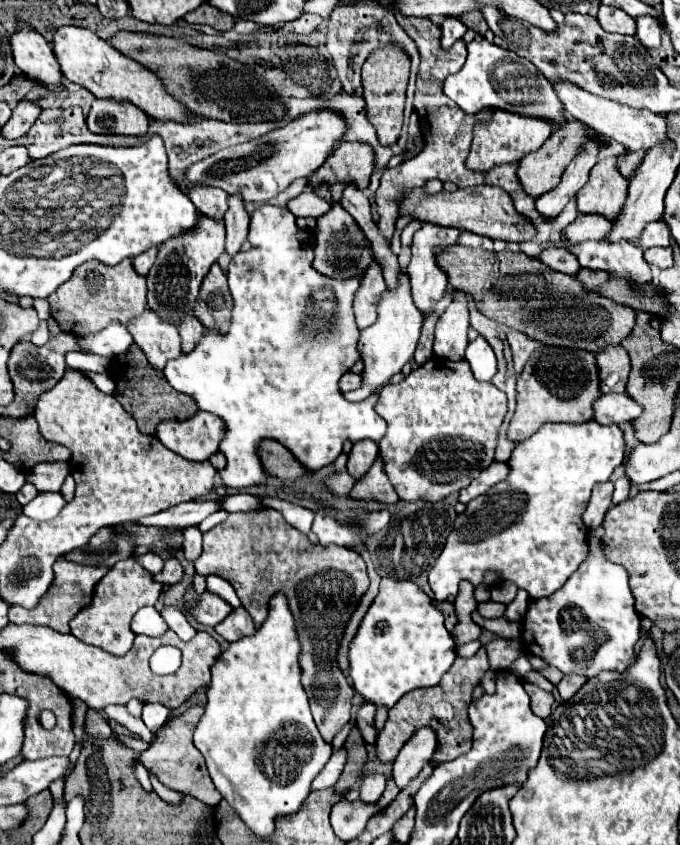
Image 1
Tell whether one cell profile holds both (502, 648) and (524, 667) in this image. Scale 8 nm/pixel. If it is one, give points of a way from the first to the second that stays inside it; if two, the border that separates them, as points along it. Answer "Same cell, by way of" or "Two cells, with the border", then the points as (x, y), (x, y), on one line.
Two cells, with the border (508, 670), (508, 668), (515, 662), (515, 660), (517, 660), (523, 653)

